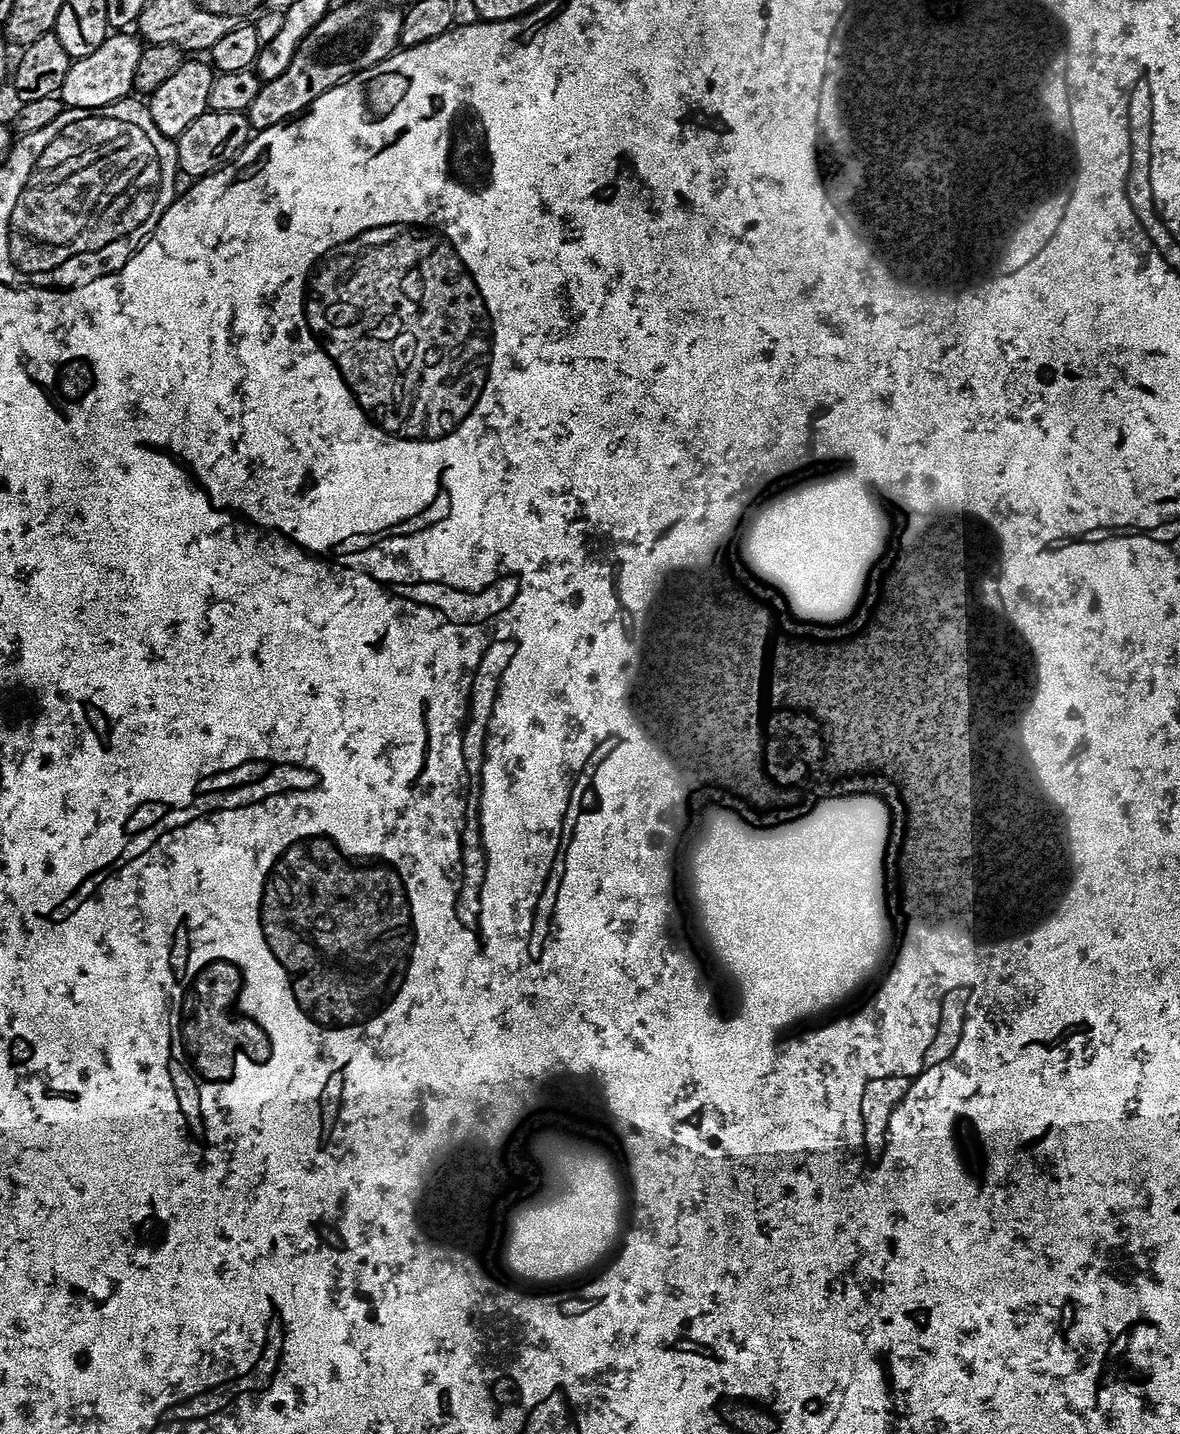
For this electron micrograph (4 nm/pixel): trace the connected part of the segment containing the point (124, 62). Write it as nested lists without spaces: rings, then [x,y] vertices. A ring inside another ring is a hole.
[[[120,30],[109,34],[94,50],[94,54],[86,54],[73,59],[68,65],[68,73],[59,90],[59,97],[70,108],[97,108],[113,104],[116,100],[125,99],[133,91],[134,70],[138,70],[138,58],[142,47],[135,35]]]

